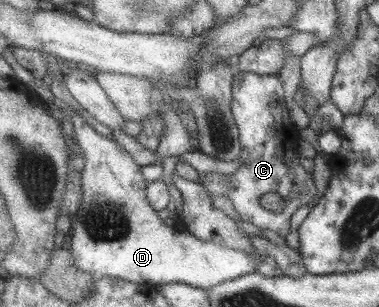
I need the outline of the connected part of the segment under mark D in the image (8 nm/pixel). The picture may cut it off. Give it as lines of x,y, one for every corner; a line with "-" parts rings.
71,107
66,109
71,111
69,118
73,124
76,145
82,150
84,159
81,176
82,196
77,214
70,222
73,229
70,252
75,267
90,273
95,280
101,276
111,276
142,285
184,283
205,291
218,283
257,271
262,260
261,256
252,259
244,251
223,247
212,241
201,241
191,233
175,231
172,226
163,224
147,202
144,191
148,182
141,175
140,167
131,156
114,140
103,138
89,127
88,123
81,119
82,111

